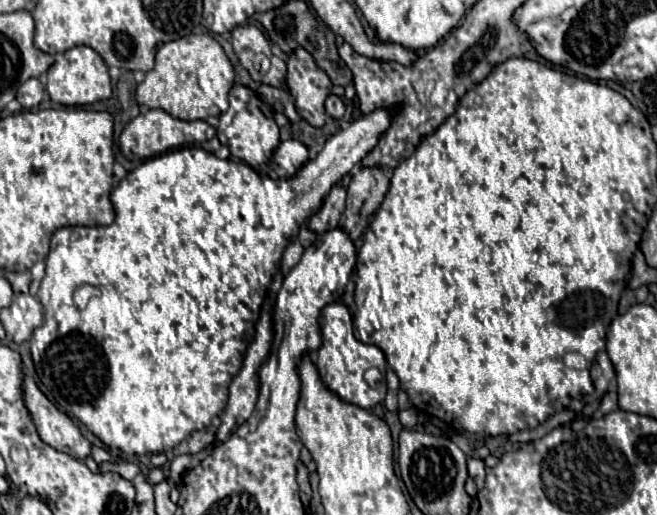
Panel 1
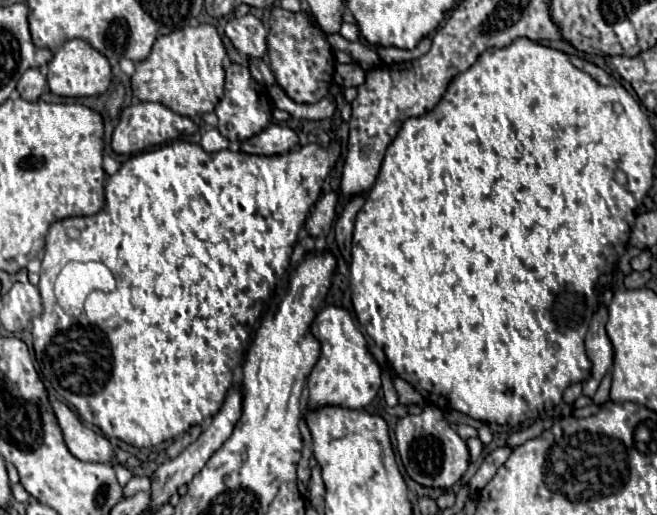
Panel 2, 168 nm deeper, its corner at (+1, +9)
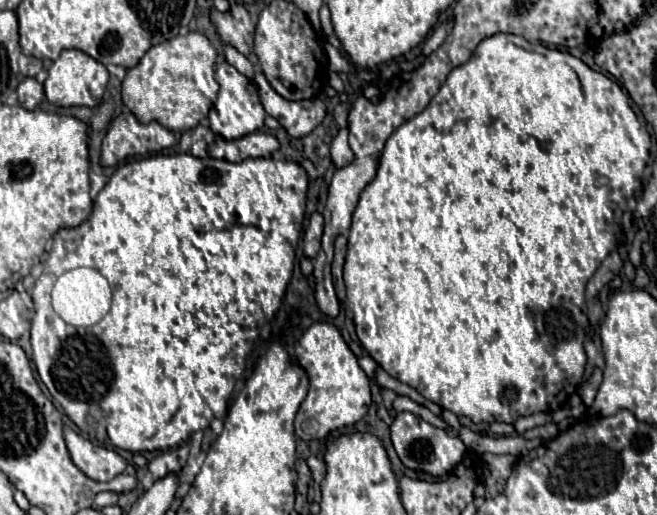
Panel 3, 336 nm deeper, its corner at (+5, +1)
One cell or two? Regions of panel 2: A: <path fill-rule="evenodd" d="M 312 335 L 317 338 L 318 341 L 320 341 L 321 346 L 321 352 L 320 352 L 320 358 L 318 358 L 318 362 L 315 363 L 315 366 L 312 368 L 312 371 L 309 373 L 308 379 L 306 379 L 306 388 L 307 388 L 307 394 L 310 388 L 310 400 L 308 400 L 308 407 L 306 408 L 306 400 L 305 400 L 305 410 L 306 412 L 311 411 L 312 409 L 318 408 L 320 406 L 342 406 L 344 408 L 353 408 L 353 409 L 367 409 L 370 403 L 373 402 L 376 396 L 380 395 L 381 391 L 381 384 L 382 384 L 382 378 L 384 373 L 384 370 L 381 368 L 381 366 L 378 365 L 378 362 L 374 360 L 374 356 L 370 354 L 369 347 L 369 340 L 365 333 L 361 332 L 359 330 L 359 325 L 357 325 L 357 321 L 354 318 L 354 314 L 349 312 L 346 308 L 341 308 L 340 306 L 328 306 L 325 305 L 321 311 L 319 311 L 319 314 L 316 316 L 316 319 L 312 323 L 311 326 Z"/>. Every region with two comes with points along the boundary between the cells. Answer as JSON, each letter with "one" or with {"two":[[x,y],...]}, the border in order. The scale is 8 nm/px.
{"A":"one"}

